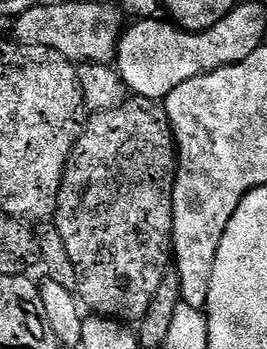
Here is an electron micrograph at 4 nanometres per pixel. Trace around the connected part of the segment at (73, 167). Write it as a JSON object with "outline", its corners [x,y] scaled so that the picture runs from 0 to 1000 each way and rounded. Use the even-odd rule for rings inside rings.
{"outline":[[[494,269],[483,272],[476,292],[457,304],[393,321],[352,321],[326,335],[240,490],[202,622],[217,670],[232,670],[232,693],[247,693],[262,751],[277,751],[277,774],[292,805],[292,848],[318,885],[345,883],[330,888],[341,888],[363,905],[397,905],[453,923],[521,923],[547,900],[547,888],[562,888],[562,865],[577,854],[577,842],[592,842],[592,819],[607,814],[607,797],[637,777],[637,736],[644,734],[644,547],[659,519],[663,479],[659,398],[644,393],[644,364],[629,347],[629,330],[614,321],[610,295],[554,287],[543,275]]]}

